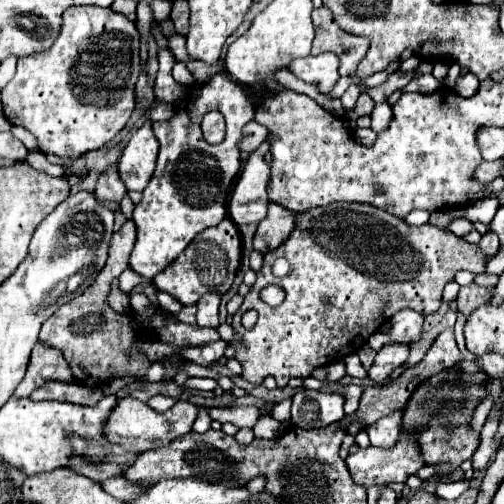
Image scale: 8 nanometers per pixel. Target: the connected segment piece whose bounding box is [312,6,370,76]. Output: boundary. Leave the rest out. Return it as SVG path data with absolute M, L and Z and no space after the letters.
M322 6L312 10L312 24L316 30L312 54L322 54L322 52L334 52L340 58L340 76L352 76L358 68L358 62L366 56L370 40L364 36L354 36L344 32L332 12Z

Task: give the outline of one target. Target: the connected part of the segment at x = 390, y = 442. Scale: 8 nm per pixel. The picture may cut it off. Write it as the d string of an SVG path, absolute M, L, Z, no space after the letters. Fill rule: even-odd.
M392 412L366 428L372 446L392 448L400 440L400 412Z

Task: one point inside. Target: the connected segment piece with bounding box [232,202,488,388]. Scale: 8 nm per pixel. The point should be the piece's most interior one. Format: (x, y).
(352, 266)

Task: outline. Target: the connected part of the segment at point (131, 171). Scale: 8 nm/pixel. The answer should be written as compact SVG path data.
M150 122L132 132L130 142L118 162L118 172L128 190L142 192L154 174L158 158L158 140L152 134Z

